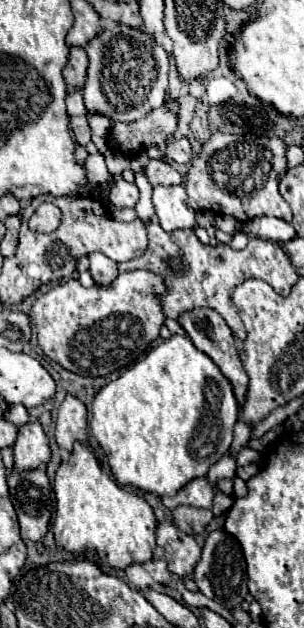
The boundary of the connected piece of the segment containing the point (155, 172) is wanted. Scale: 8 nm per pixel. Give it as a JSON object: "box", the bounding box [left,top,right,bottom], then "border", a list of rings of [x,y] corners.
{"box":[145,161,183,185],"border":[[[149,161],[149,165],[145,167],[145,177],[151,185],[177,185],[183,181],[167,161]]]}

